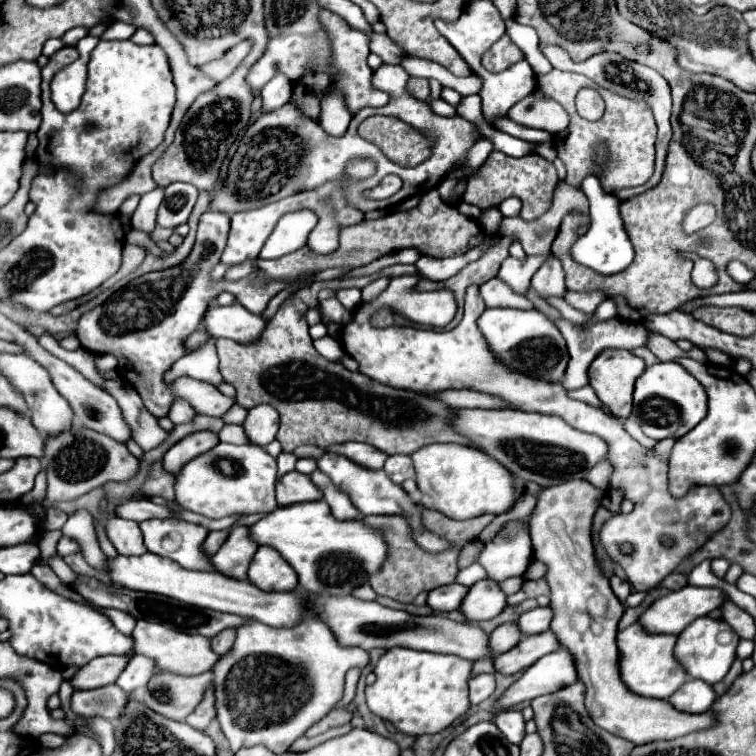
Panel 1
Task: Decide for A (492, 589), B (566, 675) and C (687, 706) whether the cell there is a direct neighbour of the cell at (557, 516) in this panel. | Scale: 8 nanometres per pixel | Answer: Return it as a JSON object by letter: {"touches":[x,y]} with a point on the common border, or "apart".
{"A":"apart","B":{"touches":[572,658]},"C":{"touches":[684,712]}}

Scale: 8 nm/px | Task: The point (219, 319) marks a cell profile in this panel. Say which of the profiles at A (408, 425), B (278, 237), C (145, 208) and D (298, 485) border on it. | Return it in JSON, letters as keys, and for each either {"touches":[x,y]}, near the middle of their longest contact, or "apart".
{"A":{"touches":[244,343]},"B":"apart","C":"apart","D":"apart"}

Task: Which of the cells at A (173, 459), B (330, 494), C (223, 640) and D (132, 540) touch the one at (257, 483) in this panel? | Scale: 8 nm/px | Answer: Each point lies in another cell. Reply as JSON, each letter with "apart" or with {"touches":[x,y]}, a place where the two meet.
{"A":{"touches":[195,458]},"B":"apart","C":"apart","D":"apart"}

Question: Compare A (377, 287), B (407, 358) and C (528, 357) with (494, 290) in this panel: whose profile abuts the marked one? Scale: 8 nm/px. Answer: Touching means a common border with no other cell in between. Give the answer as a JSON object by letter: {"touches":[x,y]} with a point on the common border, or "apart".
{"A":"apart","B":{"touches":[482,297]},"C":{"touches":[512,307]}}

